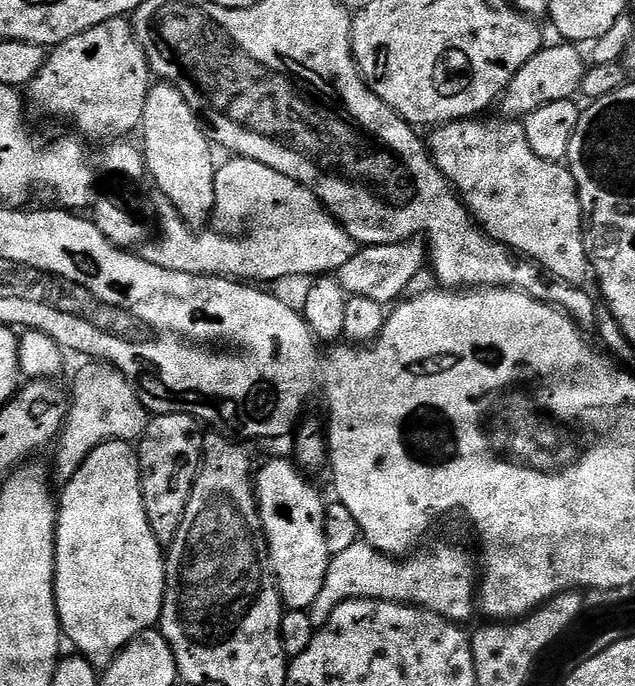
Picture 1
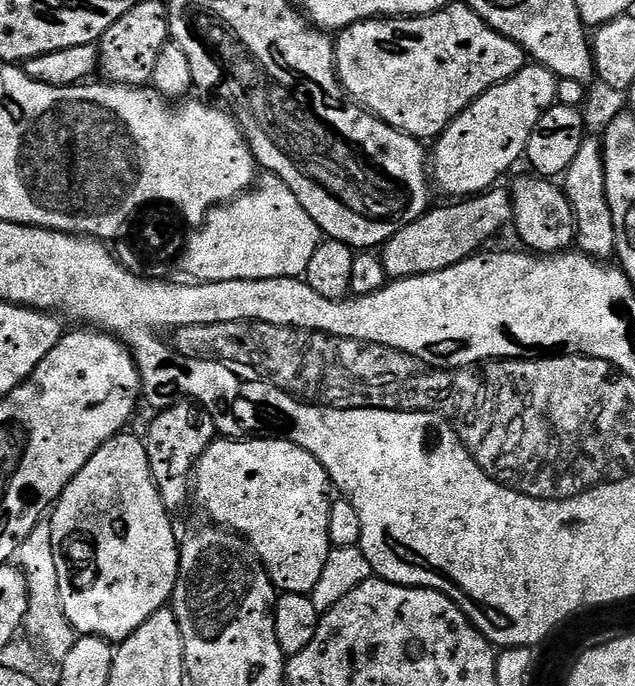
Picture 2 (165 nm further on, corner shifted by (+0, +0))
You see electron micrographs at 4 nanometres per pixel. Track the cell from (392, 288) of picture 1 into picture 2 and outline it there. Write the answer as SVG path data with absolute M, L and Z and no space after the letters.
M496 186L479 196L448 202L445 208L429 207L422 218L410 222L410 226L402 226L398 234L383 244L379 258L392 280L405 280L446 270L477 255L487 240L494 239L507 224L509 227L512 223L512 197L509 189Z

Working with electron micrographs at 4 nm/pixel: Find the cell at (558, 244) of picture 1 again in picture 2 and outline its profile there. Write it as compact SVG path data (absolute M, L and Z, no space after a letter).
M548 178L520 180L511 189L514 229L525 249L536 254L555 254L573 247L576 238L575 215L567 194L559 183Z

